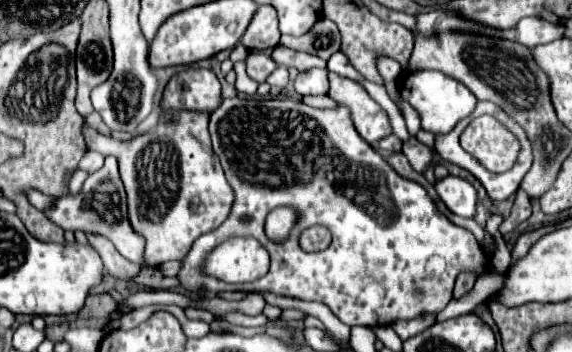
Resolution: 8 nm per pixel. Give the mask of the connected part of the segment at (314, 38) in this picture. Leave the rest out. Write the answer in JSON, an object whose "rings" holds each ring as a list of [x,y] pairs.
{"rings":[[[320,17],[320,21],[316,21],[308,33],[300,37],[282,35],[280,43],[296,51],[306,51],[322,59],[330,59],[332,53],[340,51],[340,31],[332,21],[328,21],[326,17]]]}

